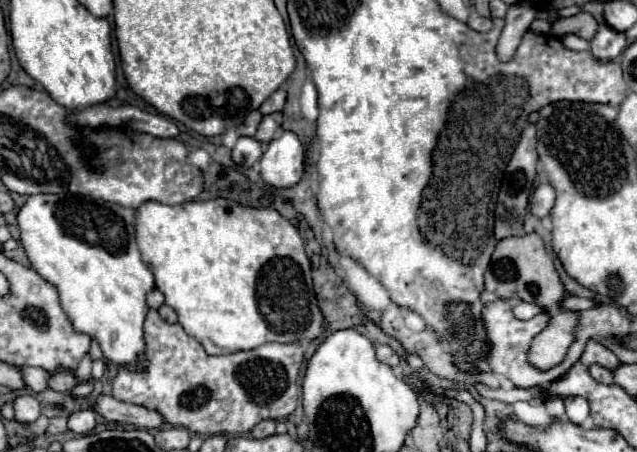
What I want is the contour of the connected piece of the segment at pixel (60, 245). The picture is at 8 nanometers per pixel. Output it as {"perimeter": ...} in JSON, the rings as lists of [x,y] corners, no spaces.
{"perimeter":[[[36,194],[30,196],[18,210],[16,222],[20,228],[20,244],[32,262],[32,268],[54,284],[60,296],[60,306],[72,320],[74,328],[98,340],[106,360],[120,364],[142,362],[142,326],[148,312],[146,294],[154,288],[154,276],[142,262],[134,238],[134,210],[104,200],[92,200],[74,194]]]}

